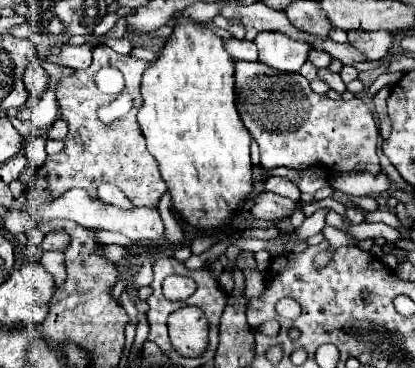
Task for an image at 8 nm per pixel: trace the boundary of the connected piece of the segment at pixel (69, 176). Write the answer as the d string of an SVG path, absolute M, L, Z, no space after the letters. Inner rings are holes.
M98 44L92 54L92 64L86 70L76 70L72 76L60 78L56 100L62 112L60 118L68 124L68 136L64 138L66 146L60 154L48 156L44 168L32 176L24 204L26 212L38 210L40 204L54 200L72 188L82 188L98 198L98 186L102 182L114 184L134 206L144 208L158 208L158 202L166 192L158 164L146 150L146 140L136 120L138 108L142 106L140 78L150 64L116 54L102 44Z

